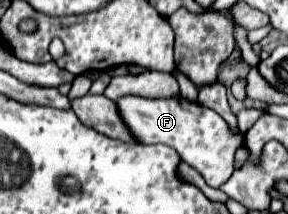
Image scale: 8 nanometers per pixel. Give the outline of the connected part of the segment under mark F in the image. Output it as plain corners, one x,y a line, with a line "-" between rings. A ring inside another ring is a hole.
121,97
117,101
125,125
131,129
137,141
143,145
163,143
173,147
181,159
195,167
207,185
221,187
233,173
233,155
243,145
245,137
241,131
229,127
229,123
217,115
213,109
207,109
197,103
189,103
183,97
173,99
145,99
145,97

